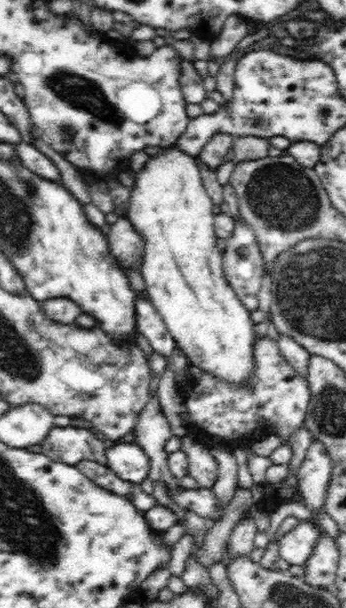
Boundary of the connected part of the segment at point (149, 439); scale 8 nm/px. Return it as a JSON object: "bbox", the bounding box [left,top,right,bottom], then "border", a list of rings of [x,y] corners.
{"bbox":[133,374,179,494],"border":[[[152,374],[152,391],[148,404],[140,412],[139,420],[133,425],[133,443],[149,457],[149,480],[163,481],[167,487],[167,494],[179,487],[177,479],[169,469],[167,452],[163,449],[165,442],[173,436],[171,426],[161,409],[159,397],[157,397],[160,376]]]}

